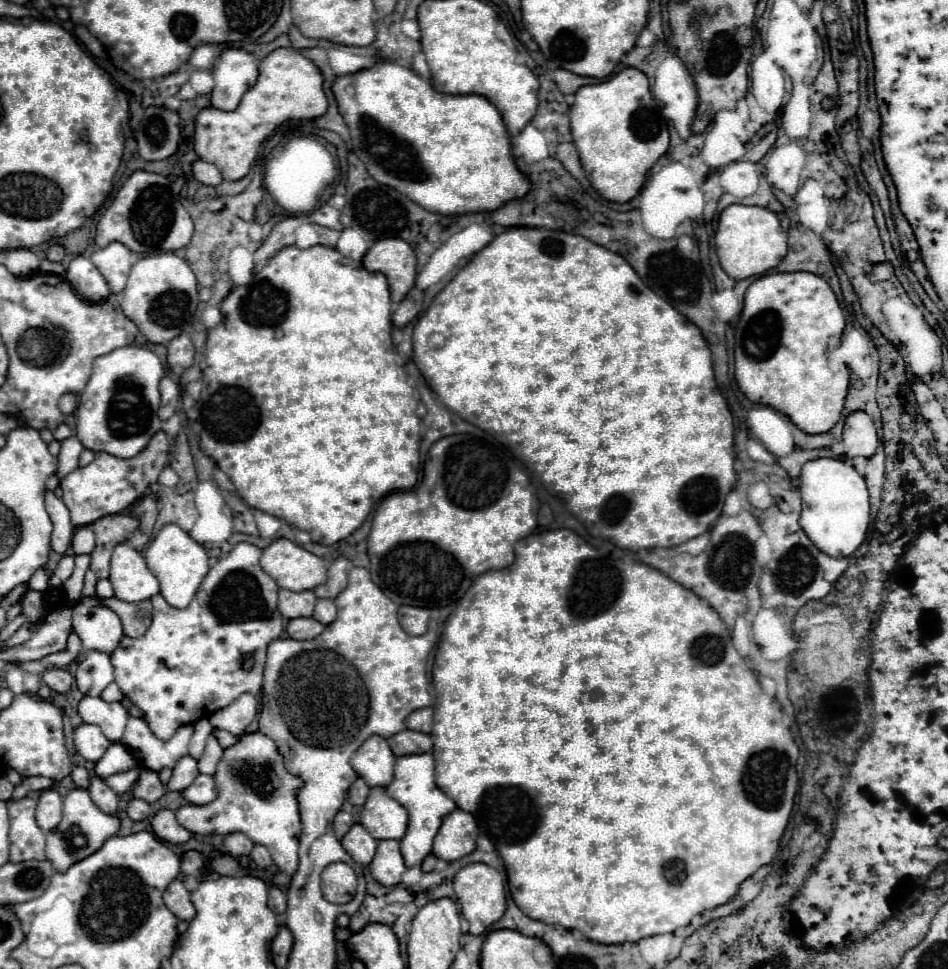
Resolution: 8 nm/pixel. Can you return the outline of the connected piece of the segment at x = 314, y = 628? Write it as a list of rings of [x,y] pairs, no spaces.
[[[300,617],[300,619],[290,619],[286,631],[292,639],[314,639],[324,631],[324,625],[312,617],[308,617],[308,619]]]

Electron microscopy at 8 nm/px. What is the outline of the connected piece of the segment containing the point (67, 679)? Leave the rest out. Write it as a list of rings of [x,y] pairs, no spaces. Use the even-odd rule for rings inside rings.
[[[48,669],[44,675],[42,675],[44,683],[56,691],[56,693],[66,693],[70,691],[70,685],[72,685],[72,675],[66,671],[66,669]]]

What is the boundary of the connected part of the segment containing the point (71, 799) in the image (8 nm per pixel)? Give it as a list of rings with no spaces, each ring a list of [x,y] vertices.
[[[74,789],[64,797],[64,817],[60,825],[46,835],[46,859],[58,873],[66,873],[74,863],[96,853],[108,837],[118,835],[120,819],[116,815],[102,813],[90,799],[86,789]]]

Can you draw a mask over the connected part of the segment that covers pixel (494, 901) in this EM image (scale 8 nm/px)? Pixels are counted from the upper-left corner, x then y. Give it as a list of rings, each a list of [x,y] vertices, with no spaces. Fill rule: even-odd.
[[[470,863],[470,865],[462,867],[454,877],[454,891],[456,891],[456,901],[460,905],[460,913],[470,925],[468,933],[472,933],[472,935],[486,933],[490,929],[490,925],[496,923],[506,911],[504,879],[494,867],[490,867],[486,863]]]

